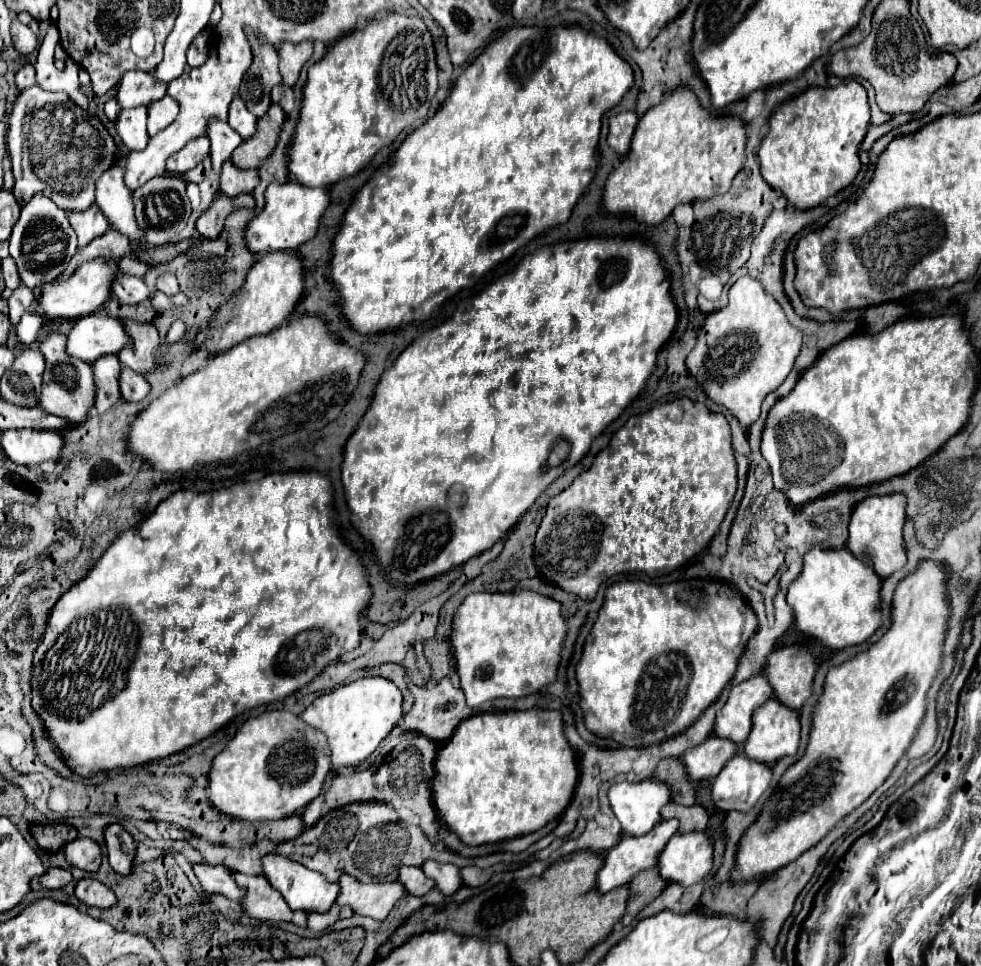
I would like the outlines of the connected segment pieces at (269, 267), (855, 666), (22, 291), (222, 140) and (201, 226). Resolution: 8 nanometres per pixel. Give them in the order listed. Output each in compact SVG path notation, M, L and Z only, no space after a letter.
M278 251L272 255L258 255L240 291L230 299L226 299L226 303L222 303L214 313L214 317L208 321L204 341L198 345L198 349L206 349L212 355L220 355L248 337L266 335L278 329L286 321L286 317L294 311L302 293L304 293L304 269L296 253Z
M934 561L920 563L920 567L912 575L906 575L894 591L892 623L888 631L866 651L828 671L824 691L812 711L812 729L806 753L788 767L776 787L776 793L772 793L764 803L760 817L744 831L738 843L736 863L730 873L732 883L750 883L796 861L840 819L860 807L892 773L922 723L926 713L926 693L942 661L942 641L950 613L948 575L950 573Z
M20 285L18 289L12 291L12 295L8 299L8 303L10 303L10 313L8 315L10 315L12 325L16 325L26 311L30 311L32 301L34 301L34 291L30 287Z
M210 119L210 131L206 133L210 139L210 159L216 173L222 171L222 163L230 159L232 151L242 143L242 137L230 127L230 123L218 123L218 119Z
M218 193L214 203L200 215L200 219L196 221L196 231L202 235L202 237L208 237L208 239L216 239L224 227L224 219L230 215L232 209L236 207L254 207L254 199L252 195L248 193L242 193L242 195L236 195L234 199L230 199L228 195L222 195Z

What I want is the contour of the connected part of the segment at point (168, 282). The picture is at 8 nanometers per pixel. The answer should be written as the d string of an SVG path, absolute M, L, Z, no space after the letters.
M172 271L160 275L160 277L156 279L156 289L158 289L158 291L164 291L164 293L170 295L170 297L176 295L176 293L180 291L180 287L178 287L178 283L176 283L176 275L174 275Z

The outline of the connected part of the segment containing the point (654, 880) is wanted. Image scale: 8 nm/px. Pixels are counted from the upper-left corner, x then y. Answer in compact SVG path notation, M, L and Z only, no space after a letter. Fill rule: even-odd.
M652 867L652 869L646 869L642 873L638 873L630 883L628 883L628 891L630 891L630 897L628 897L628 909L622 917L622 925L628 927L632 923L632 919L640 913L640 909L648 903L652 903L660 893L662 889L666 887L668 883L658 875L658 869Z

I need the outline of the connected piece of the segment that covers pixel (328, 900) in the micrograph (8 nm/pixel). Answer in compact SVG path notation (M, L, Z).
M268 855L266 859L262 859L264 863L264 875L270 883L274 883L274 887L284 895L286 903L290 905L290 909L302 909L302 911L316 911L316 913L326 913L330 911L330 907L334 905L334 897L338 897L338 883L328 883L326 879L322 879L320 873L310 871L306 867L302 867L300 863L294 863L282 855Z

